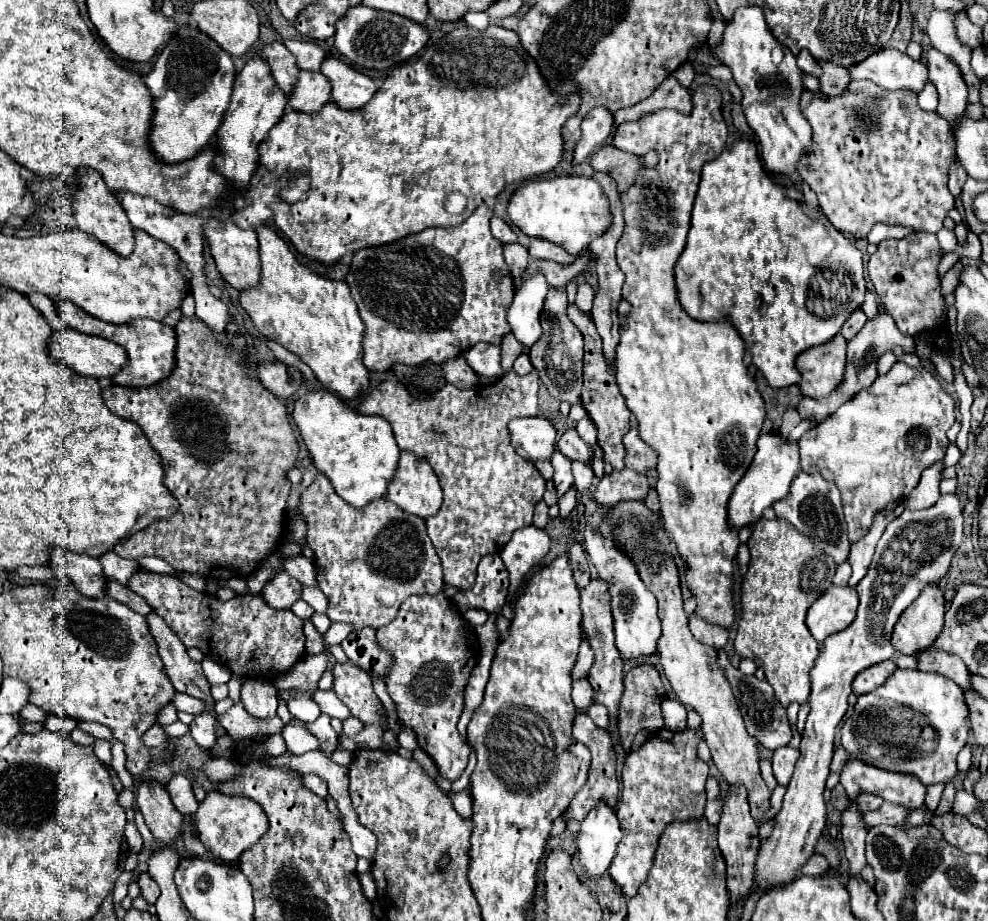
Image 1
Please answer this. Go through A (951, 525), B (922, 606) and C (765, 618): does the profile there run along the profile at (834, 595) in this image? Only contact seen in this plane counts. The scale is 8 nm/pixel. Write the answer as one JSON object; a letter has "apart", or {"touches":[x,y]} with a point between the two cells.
{"A":{"touches":[852,620]},"B":"apart","C":{"touches":[806,616]}}

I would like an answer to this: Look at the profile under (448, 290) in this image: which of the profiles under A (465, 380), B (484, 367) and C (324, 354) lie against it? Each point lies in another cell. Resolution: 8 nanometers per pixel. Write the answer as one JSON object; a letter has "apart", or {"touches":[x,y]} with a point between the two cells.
{"A":{"touches":[452,358]},"B":{"touches":[481,341]},"C":{"touches":[364,325]}}

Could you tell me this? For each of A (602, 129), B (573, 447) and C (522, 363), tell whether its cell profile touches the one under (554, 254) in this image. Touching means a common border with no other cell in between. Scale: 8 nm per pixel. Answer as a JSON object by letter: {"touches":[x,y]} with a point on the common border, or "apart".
{"A":"apart","B":"apart","C":"apart"}

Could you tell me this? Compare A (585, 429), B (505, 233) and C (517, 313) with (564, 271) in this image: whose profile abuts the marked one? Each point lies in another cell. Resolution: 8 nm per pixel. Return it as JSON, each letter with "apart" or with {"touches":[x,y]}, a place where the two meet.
{"A":"apart","B":"apart","C":{"touches":[542,273]}}

